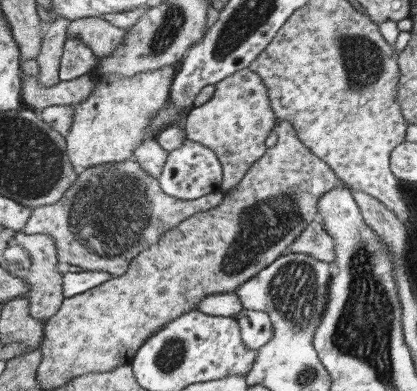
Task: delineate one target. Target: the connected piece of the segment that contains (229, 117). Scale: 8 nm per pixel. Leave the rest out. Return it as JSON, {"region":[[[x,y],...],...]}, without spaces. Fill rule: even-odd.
{"region":[[[248,67],[237,70],[214,84],[213,96],[186,115],[184,133],[187,139],[210,149],[221,164],[222,179],[218,190],[229,191],[243,177],[250,165],[265,153],[263,144],[276,124],[269,98],[260,77]]]}

